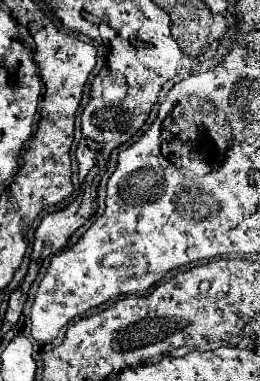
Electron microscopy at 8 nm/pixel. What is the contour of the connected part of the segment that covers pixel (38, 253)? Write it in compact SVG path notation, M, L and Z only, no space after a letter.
M73 201L64 209L49 213L42 218L36 234L34 234L34 248L32 248L32 260L44 260L50 254L60 252L68 244L68 236L78 230L88 216L76 214L82 201Z

